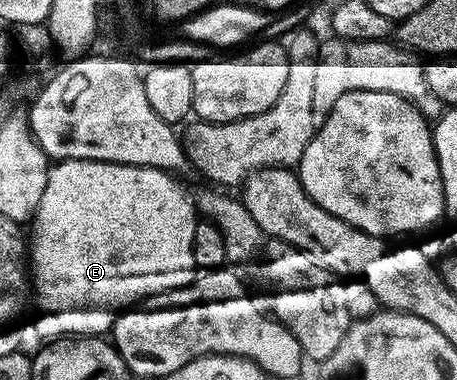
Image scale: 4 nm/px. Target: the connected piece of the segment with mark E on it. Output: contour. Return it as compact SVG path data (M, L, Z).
M67 160L57 162L49 167L47 188L43 188L43 200L31 223L33 235L27 238L27 262L31 267L31 286L37 289L37 302L41 305L42 314L37 318L37 330L45 340L56 340L70 336L105 336L113 329L117 315L153 297L155 294L166 294L169 290L178 290L189 286L199 271L195 264L195 228L199 215L194 199L177 182L172 173L154 166L128 166L118 162L96 162L95 160Z

